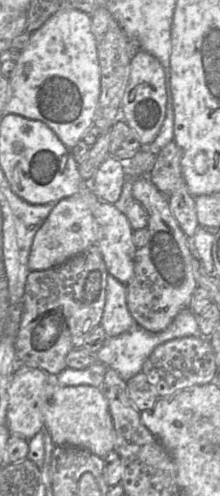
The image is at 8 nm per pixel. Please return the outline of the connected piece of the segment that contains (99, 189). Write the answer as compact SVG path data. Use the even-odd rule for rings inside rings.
M108 156L98 167L92 179L85 181L97 198L107 203L114 203L120 196L125 179L124 169L119 159Z

